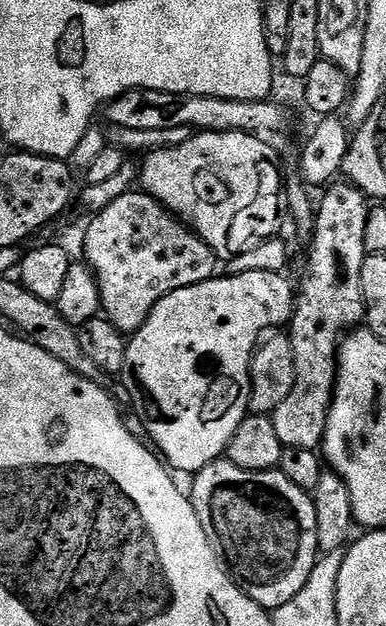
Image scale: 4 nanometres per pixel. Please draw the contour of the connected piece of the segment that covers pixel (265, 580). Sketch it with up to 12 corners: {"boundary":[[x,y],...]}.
{"boundary":[[228,458],[193,507],[237,586],[287,605],[317,564],[310,492]]}

